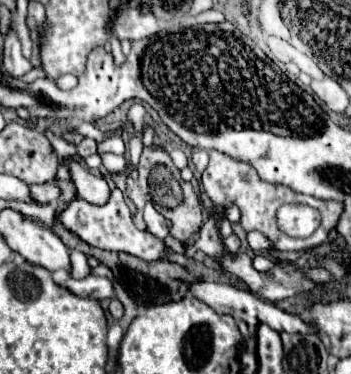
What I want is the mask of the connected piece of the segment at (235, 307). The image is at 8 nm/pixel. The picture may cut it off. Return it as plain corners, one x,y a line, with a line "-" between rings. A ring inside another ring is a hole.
199,281
199,283
193,283
191,285
191,293
201,299
203,303
207,303
209,307
213,307
217,313
227,313
227,315
233,315
237,321
245,321
249,327
257,325
257,323
267,323
271,329
275,331
285,331
285,333
301,333
301,335
309,335
309,333
317,333
307,321
301,319
301,315
297,313
289,313
289,311
283,311
279,307
275,307
273,303
269,301
263,301
259,297
255,297
251,291
245,291
245,289
235,289
231,285
223,285
223,283
209,283
209,281

